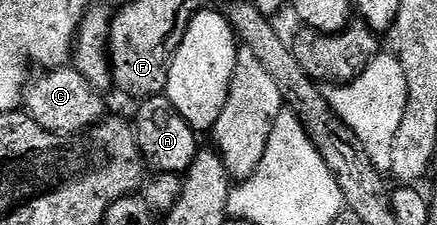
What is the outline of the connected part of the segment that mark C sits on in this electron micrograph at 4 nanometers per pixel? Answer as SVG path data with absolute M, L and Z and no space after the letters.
M72 65L49 68L38 74L41 75L28 83L23 106L47 132L81 134L106 117L105 102L101 99L104 97Z

